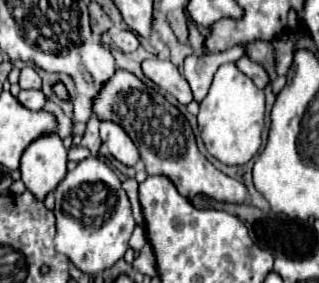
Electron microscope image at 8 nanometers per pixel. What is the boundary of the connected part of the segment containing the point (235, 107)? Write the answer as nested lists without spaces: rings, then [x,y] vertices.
[[[234,63],[222,65],[212,81],[206,99],[200,103],[198,129],[206,151],[224,165],[248,163],[262,145],[264,93]]]

